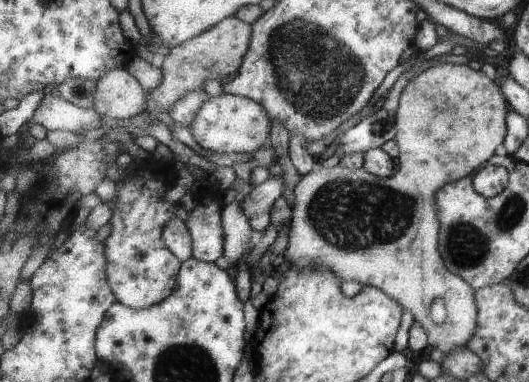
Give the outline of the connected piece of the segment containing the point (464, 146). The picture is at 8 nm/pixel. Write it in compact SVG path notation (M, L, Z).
M439 63L437 66L430 68L427 72L421 72L417 78L413 78L401 95L401 102L399 110L397 111L397 136L396 140L401 146L401 154L398 159L399 170L389 178L370 176L368 170L363 166L360 169L351 170L350 168L343 168L340 164L334 167L322 167L318 165L317 168L302 175L299 182L294 188L294 205L293 207L293 230L290 232L289 243L285 250L285 256L293 262L293 266L297 264L299 272L305 272L309 268L327 268L331 270L335 276L339 276L342 281L356 280L362 286L377 286L395 298L397 302L401 302L405 310L408 310L413 319L418 321L424 328L428 336L428 344L431 349L436 348L445 355L449 355L465 349L472 342L476 336L477 318L479 317L479 307L477 306L477 297L475 288L471 288L461 276L457 276L451 272L441 256L439 250L439 234L441 230L441 222L437 216L437 205L435 202L435 194L438 194L445 184L457 182L459 179L480 170L485 166L486 162L495 155L495 148L501 146L505 142L505 137L508 133L507 117L511 107L503 94L501 87L495 84L495 79L491 80L487 74L480 70L473 70L467 64L452 64Z

